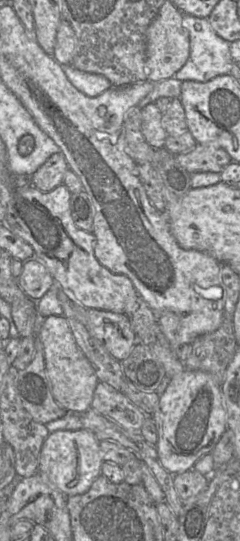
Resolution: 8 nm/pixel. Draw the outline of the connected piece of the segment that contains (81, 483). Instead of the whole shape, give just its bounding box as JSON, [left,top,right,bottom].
[39,428,102,497]

